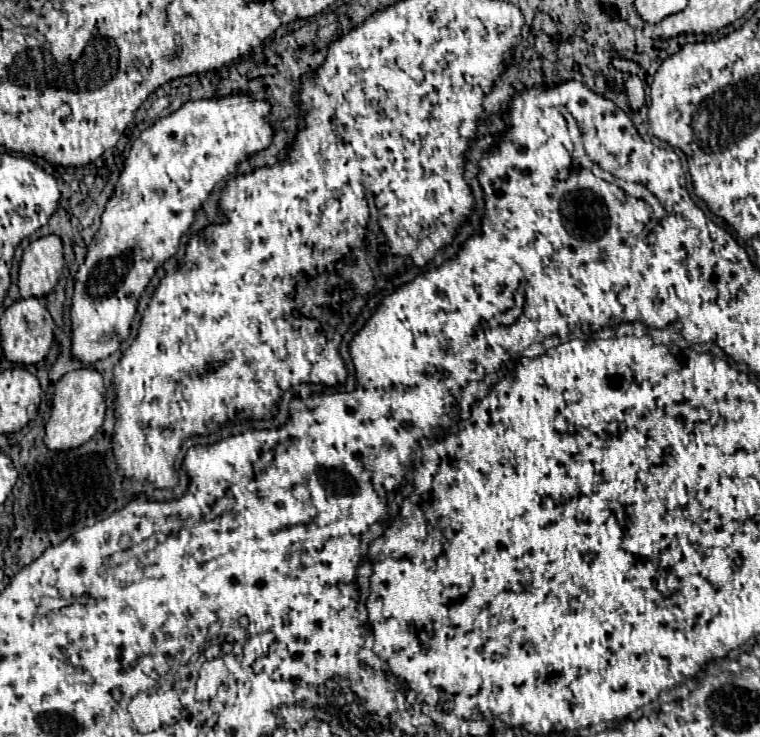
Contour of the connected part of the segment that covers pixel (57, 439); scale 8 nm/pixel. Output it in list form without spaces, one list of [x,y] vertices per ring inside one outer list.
[[[76,369],[66,373],[54,387],[52,411],[46,423],[44,445],[50,451],[66,451],[84,445],[104,421],[104,379],[94,369]]]

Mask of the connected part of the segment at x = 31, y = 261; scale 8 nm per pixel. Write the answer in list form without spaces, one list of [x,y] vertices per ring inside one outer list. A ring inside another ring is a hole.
[[[46,235],[32,241],[22,255],[18,269],[18,289],[24,299],[44,297],[58,283],[64,265],[62,241],[58,235]]]

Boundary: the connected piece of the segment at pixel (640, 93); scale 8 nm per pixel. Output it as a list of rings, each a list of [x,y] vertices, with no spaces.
[[[630,77],[626,81],[626,93],[630,97],[632,109],[640,109],[644,105],[644,83],[638,77]]]

